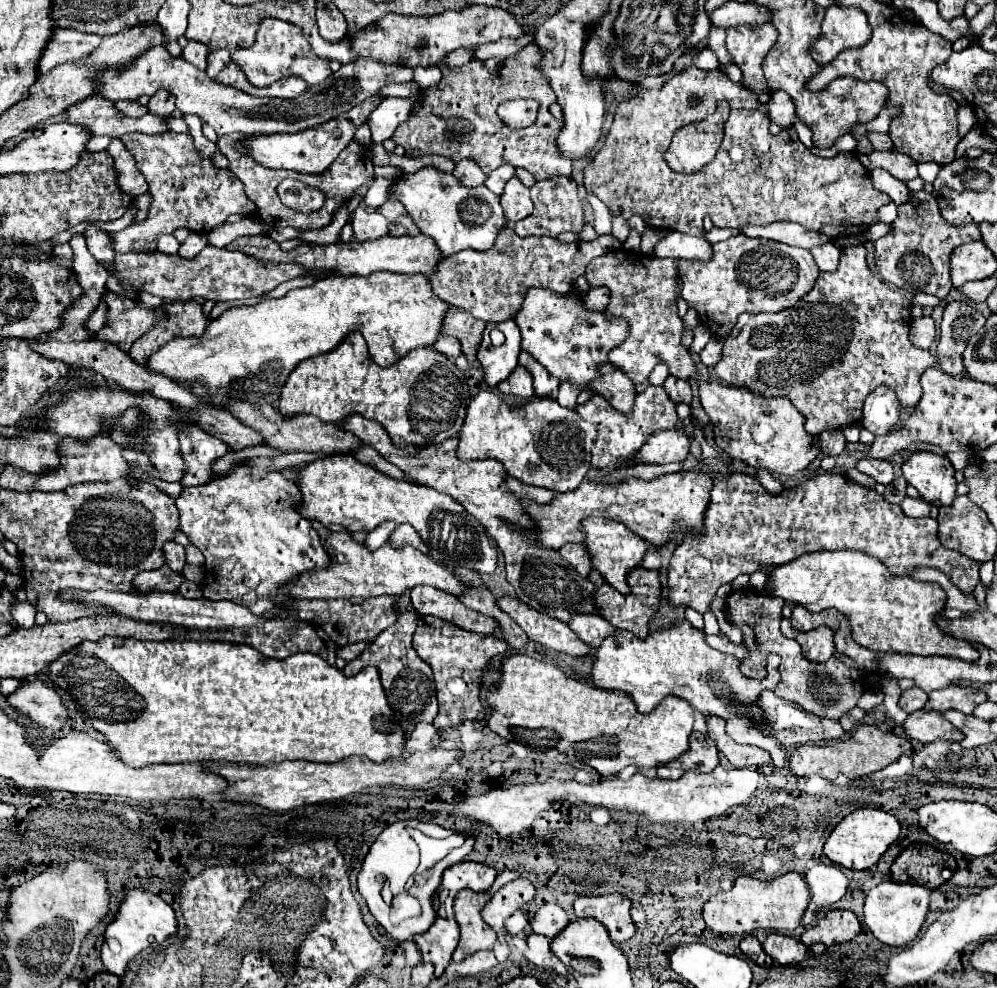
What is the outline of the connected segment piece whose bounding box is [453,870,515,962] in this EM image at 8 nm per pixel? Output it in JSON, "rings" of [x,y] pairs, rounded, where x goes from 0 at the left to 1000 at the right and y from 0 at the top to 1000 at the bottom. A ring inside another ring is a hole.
{"rings":[[[509,881],[498,885],[494,897],[488,903],[474,903],[474,901],[462,901],[456,907],[456,931],[462,939],[462,951],[460,957],[454,966],[456,974],[462,974],[466,968],[480,964],[480,962],[492,962],[498,945],[496,941],[486,935],[486,931],[482,929],[482,921],[484,917],[492,911],[492,907],[507,895],[511,895],[513,891],[517,891],[517,883]]]}

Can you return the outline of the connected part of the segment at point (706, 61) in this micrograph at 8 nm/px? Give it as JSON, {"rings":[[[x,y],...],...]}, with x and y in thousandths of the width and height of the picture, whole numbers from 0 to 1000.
{"rings":[[[711,49],[701,51],[701,53],[697,55],[697,59],[695,59],[695,65],[697,65],[699,69],[705,69],[705,71],[721,69],[721,61],[719,61],[717,53],[715,53],[715,51],[711,51]]]}

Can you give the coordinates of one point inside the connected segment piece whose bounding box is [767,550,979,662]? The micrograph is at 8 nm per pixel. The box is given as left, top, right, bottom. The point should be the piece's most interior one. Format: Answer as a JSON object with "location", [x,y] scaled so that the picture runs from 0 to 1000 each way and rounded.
{"location":[891,620]}

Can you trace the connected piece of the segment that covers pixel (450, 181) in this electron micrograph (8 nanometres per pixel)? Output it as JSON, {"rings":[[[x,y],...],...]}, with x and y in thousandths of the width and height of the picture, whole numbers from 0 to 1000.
{"rings":[[[422,170],[416,176],[404,176],[394,186],[392,194],[396,194],[404,204],[418,231],[436,243],[444,259],[458,257],[466,251],[490,253],[509,225],[501,206],[501,198],[496,198],[490,190],[468,190],[458,184],[454,176],[444,176],[436,170]]]}

